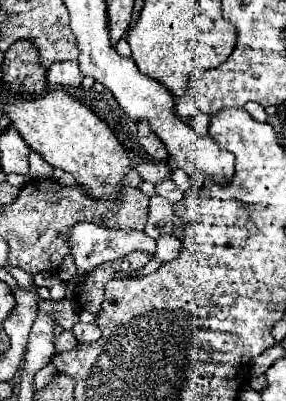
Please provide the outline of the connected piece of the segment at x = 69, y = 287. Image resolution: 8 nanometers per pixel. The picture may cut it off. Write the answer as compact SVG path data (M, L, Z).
M81 222L81 224L71 228L69 242L71 242L71 254L75 258L77 274L75 274L73 280L69 280L65 284L65 300L75 300L75 294L79 294L79 290L83 288L85 276L95 266L99 266L103 262L109 262L109 260L115 260L115 258L121 258L121 256L127 256L133 250L143 250L143 252L149 252L149 254L155 252L155 240L147 238L145 232L139 232L139 230L111 230L111 228L103 228L103 226L87 224L87 222Z

